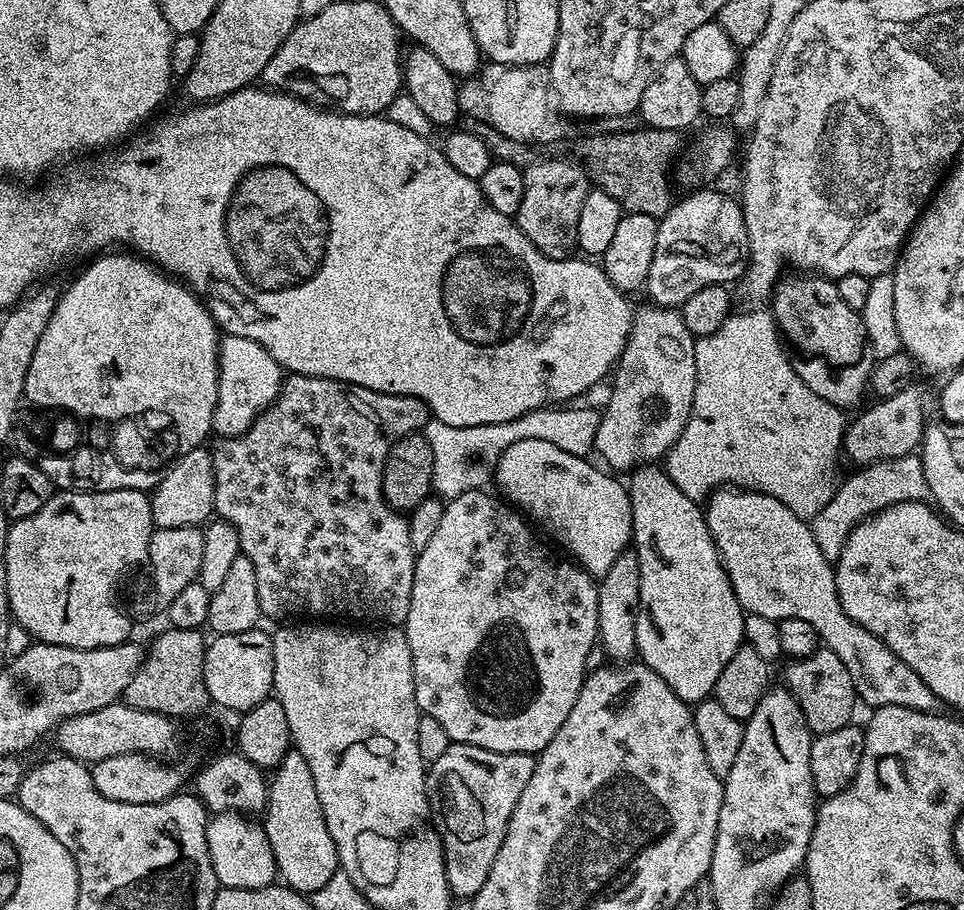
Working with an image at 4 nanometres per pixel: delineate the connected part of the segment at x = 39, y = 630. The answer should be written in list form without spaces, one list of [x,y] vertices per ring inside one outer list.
[[[119,488],[109,492],[80,491],[57,491],[46,502],[46,506],[38,510],[38,514],[30,514],[30,518],[9,523],[6,538],[6,590],[12,611],[11,619],[15,623],[17,620],[32,635],[33,641],[90,650],[123,644],[129,639],[128,620],[123,610],[116,605],[118,585],[125,573],[147,561],[148,543],[154,525],[152,501],[148,498],[139,500],[139,496],[142,496],[139,488]]]

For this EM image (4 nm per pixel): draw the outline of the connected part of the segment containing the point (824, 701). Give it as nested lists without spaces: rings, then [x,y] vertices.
[[[819,647],[814,654],[801,660],[791,661],[784,672],[783,683],[798,702],[802,714],[808,723],[808,729],[814,734],[842,730],[842,726],[853,723],[852,711],[858,708],[856,687],[850,678],[850,670],[826,647]]]

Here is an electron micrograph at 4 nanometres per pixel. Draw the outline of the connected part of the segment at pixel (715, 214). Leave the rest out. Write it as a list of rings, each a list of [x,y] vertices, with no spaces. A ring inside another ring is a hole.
[[[692,192],[685,200],[677,199],[672,205],[672,209],[666,215],[659,217],[660,229],[658,230],[658,242],[654,246],[654,262],[650,262],[650,274],[646,285],[646,293],[653,305],[656,306],[679,306],[686,302],[686,298],[690,298],[690,294],[702,290],[702,286],[710,286],[711,284],[731,285],[731,280],[739,281],[743,277],[744,269],[748,266],[748,231],[746,230],[746,222],[744,221],[744,210],[740,207],[735,199],[732,200],[724,192]]]

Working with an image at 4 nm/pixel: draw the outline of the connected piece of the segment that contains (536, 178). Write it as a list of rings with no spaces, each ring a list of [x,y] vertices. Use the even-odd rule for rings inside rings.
[[[544,160],[524,168],[524,181],[526,190],[522,193],[522,206],[518,206],[518,214],[514,217],[516,225],[542,254],[552,260],[569,259],[577,251],[578,214],[590,190],[587,172],[579,163]]]

